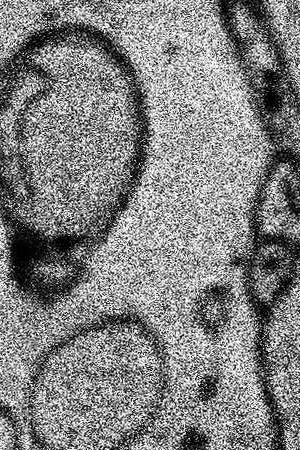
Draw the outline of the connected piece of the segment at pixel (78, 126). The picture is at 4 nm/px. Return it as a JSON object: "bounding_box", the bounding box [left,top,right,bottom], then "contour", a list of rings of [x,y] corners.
{"bounding_box":[21,34,143,242],"contour":[[[57,34],[52,38],[42,39],[32,45],[28,56],[28,63],[45,75],[45,89],[39,94],[39,98],[35,98],[35,102],[31,102],[31,106],[21,123],[21,163],[29,183],[27,197],[29,213],[25,216],[25,224],[35,235],[42,236],[45,240],[85,240],[84,242],[92,242],[101,237],[107,230],[111,218],[121,208],[121,203],[124,202],[129,187],[133,185],[133,177],[137,175],[137,166],[141,159],[141,142],[143,139],[141,102],[137,98],[137,88],[133,85],[133,75],[125,69],[125,65],[113,53],[112,48],[98,42],[88,34]]]}

